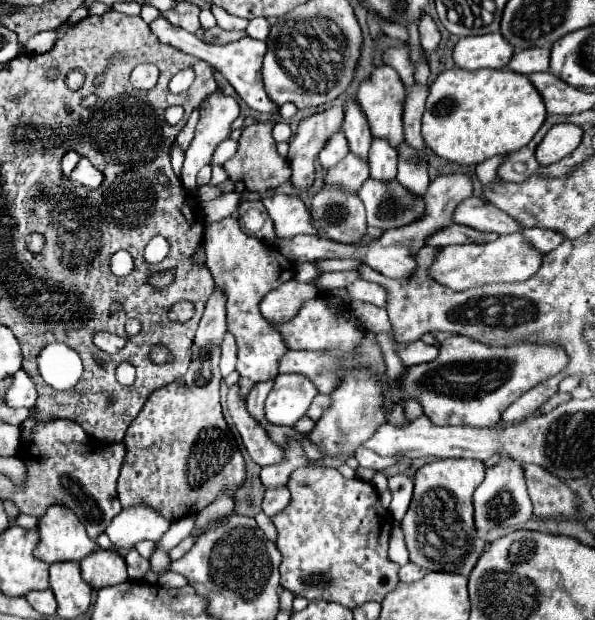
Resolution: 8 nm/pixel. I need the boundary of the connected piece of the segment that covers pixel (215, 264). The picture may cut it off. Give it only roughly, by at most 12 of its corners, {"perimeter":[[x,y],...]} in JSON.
{"perimeter":[[235,217],[204,233],[241,397],[287,353],[259,301],[295,267]]}

